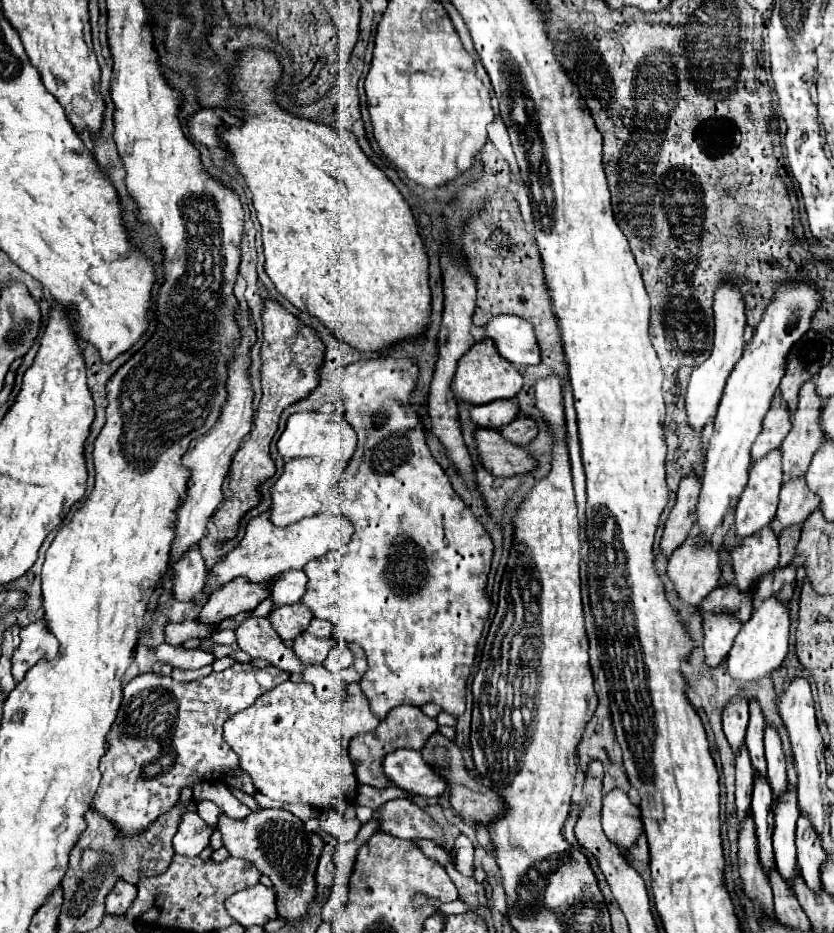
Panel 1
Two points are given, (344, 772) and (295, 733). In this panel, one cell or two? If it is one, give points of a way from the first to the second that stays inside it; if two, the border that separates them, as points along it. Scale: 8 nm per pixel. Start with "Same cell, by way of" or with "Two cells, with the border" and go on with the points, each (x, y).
Same cell, by way of (328, 765)

